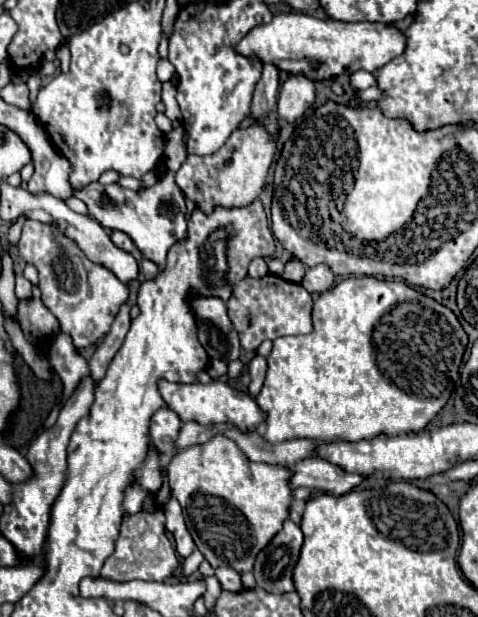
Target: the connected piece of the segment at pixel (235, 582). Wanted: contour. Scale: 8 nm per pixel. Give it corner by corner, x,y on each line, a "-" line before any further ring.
217,568
215,576
217,576
217,580
219,580
223,590
227,590
227,592
241,592
243,590
241,576
235,570
231,570
231,568

